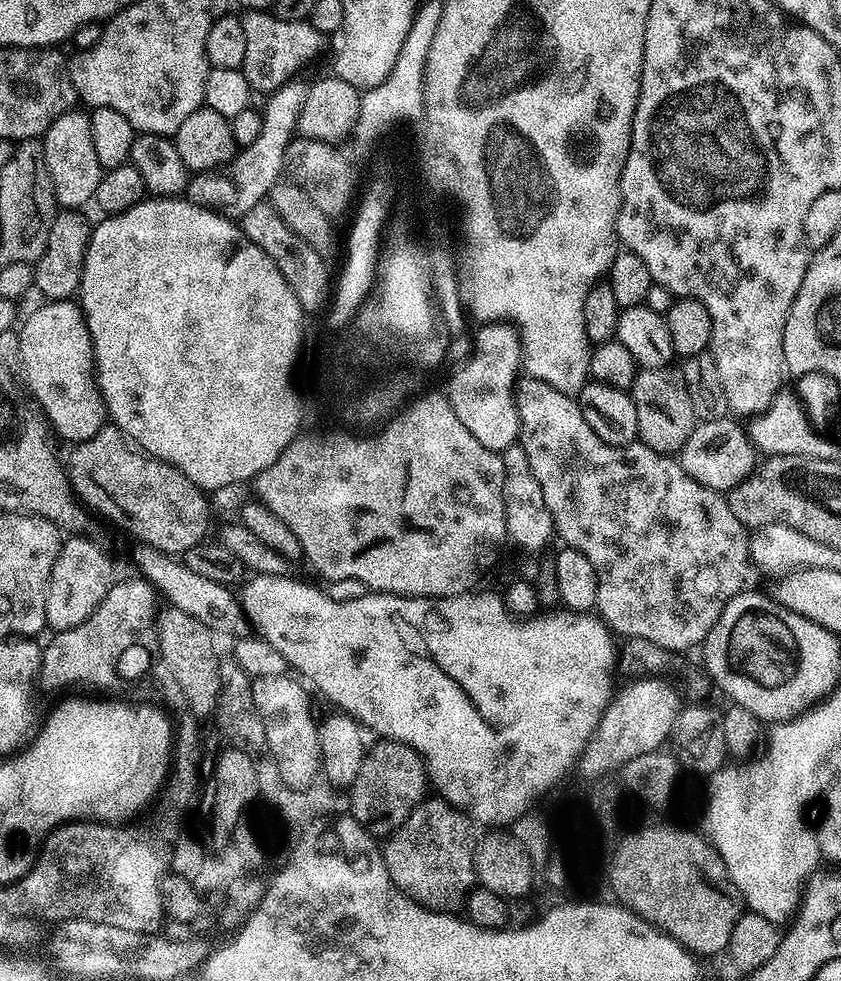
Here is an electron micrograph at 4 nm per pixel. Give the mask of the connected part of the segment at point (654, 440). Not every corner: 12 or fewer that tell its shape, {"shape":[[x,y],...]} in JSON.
{"shape":[[640,368],[630,389],[639,443],[681,452],[698,423],[684,377]]}

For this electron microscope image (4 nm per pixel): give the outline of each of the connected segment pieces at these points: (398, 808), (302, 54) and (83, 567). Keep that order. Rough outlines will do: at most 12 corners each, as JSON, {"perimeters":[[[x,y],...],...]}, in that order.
{"perimeters":[[[397,740],[365,751],[350,814],[387,838],[429,791],[423,758]],[[245,11],[242,71],[271,94],[311,60],[325,33],[307,20]],[[84,534],[61,543],[46,594],[53,633],[94,614],[112,560]]]}

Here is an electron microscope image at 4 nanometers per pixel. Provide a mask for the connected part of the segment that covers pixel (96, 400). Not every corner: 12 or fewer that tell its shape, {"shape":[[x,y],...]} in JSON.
{"shape":[[44,302],[19,325],[23,375],[51,431],[105,427],[79,303]]}

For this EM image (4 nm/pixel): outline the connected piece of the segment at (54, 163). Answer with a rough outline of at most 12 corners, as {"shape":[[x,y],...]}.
{"shape":[[87,111],[56,117],[42,137],[64,210],[95,197],[102,169]]}

